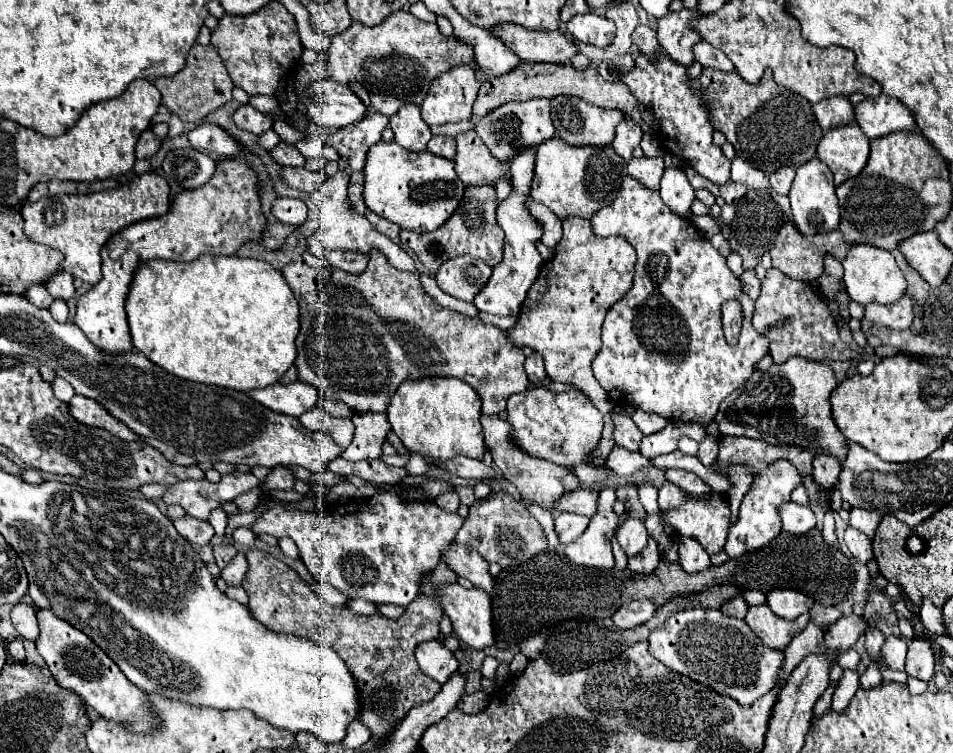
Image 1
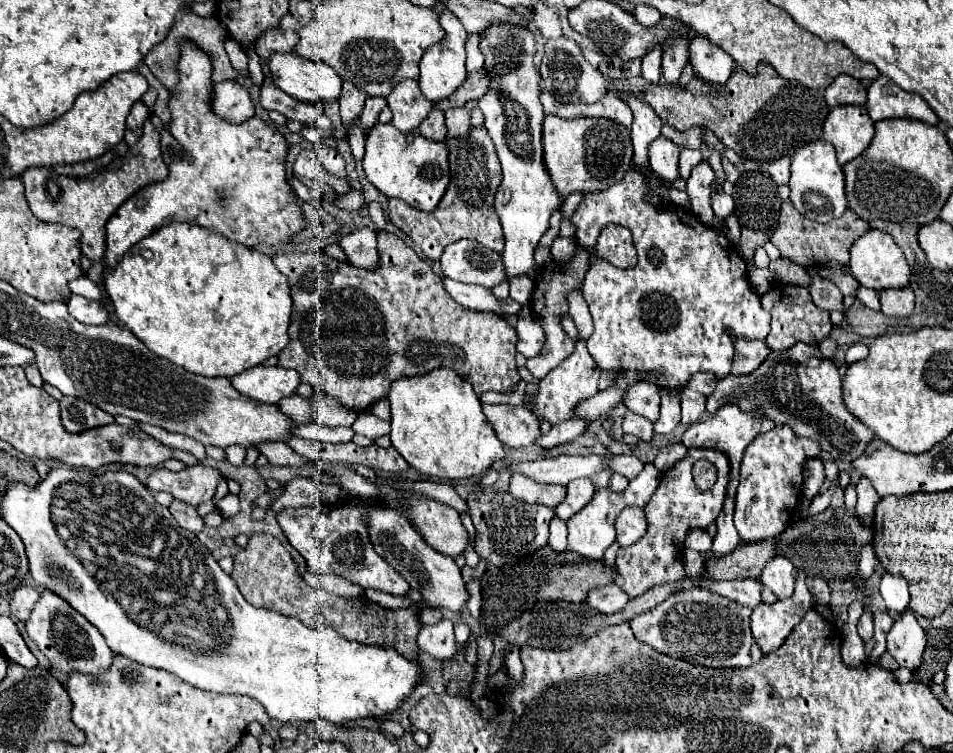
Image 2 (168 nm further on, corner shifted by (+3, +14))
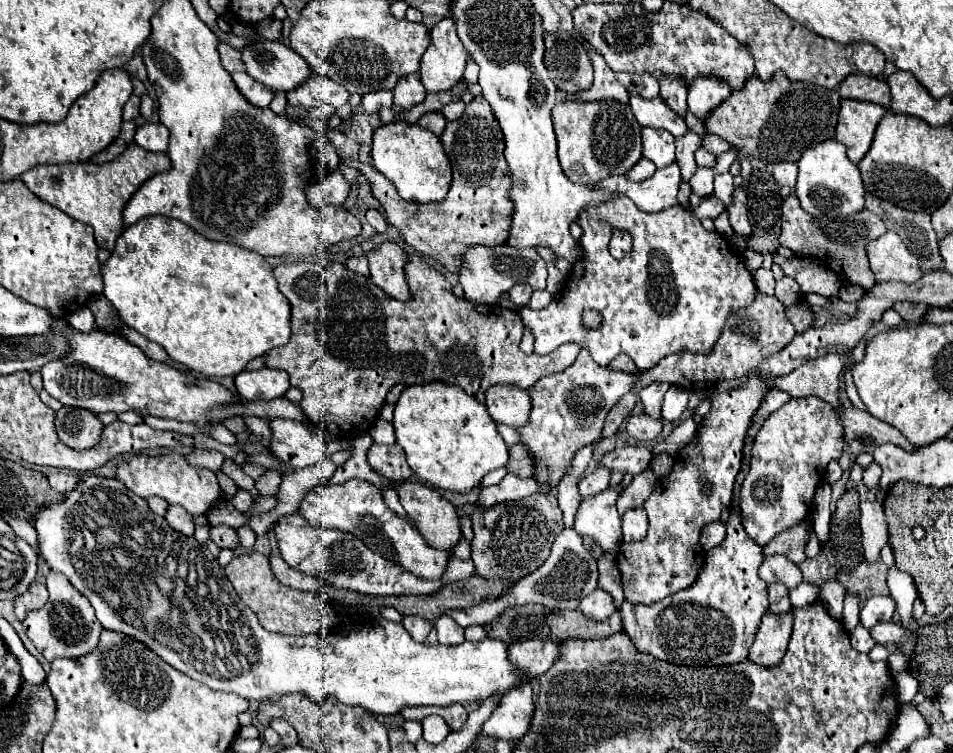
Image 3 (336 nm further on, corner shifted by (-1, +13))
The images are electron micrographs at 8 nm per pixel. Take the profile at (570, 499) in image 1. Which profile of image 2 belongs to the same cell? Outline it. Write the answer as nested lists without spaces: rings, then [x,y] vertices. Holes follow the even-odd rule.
[[[512,473],[508,493],[512,497],[526,501],[526,503],[540,503],[548,507],[556,507],[560,501],[564,501],[566,487],[554,485],[554,483],[538,483],[524,473]]]

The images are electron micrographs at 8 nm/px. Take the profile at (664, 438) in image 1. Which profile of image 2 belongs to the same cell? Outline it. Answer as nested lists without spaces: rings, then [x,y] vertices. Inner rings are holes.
[[[662,389],[660,419],[654,423],[656,435],[668,435],[680,423],[680,393]]]

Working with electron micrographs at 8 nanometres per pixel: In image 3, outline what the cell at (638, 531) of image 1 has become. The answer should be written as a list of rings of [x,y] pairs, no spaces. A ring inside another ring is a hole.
[[[632,508],[622,516],[622,532],[624,542],[636,542],[646,536],[648,530],[648,518],[644,508]]]

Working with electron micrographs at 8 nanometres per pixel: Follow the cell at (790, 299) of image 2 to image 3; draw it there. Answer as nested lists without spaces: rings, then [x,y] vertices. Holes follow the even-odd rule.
[[[802,300],[794,306],[786,306],[784,312],[786,312],[788,322],[792,322],[792,326],[796,328],[798,334],[800,334],[800,330],[812,328],[814,322],[816,322],[816,314],[814,314],[814,310],[810,308],[810,304],[806,300]]]

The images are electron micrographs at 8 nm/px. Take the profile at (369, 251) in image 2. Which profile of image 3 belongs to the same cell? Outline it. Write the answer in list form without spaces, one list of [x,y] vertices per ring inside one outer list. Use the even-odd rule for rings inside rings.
[[[382,242],[366,254],[370,280],[396,300],[410,300],[410,292],[404,278],[406,254],[396,242]]]

